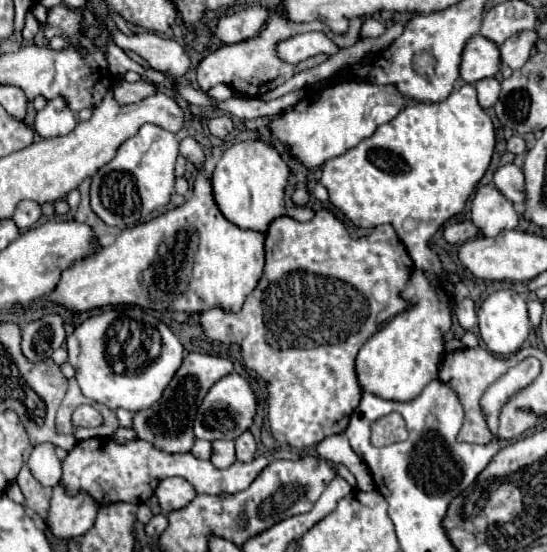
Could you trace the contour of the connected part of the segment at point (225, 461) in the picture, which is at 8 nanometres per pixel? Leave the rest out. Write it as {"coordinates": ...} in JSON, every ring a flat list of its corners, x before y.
{"coordinates":[[213,441,213,455,211,461,215,467,229,467,235,459,235,443,233,441]]}

